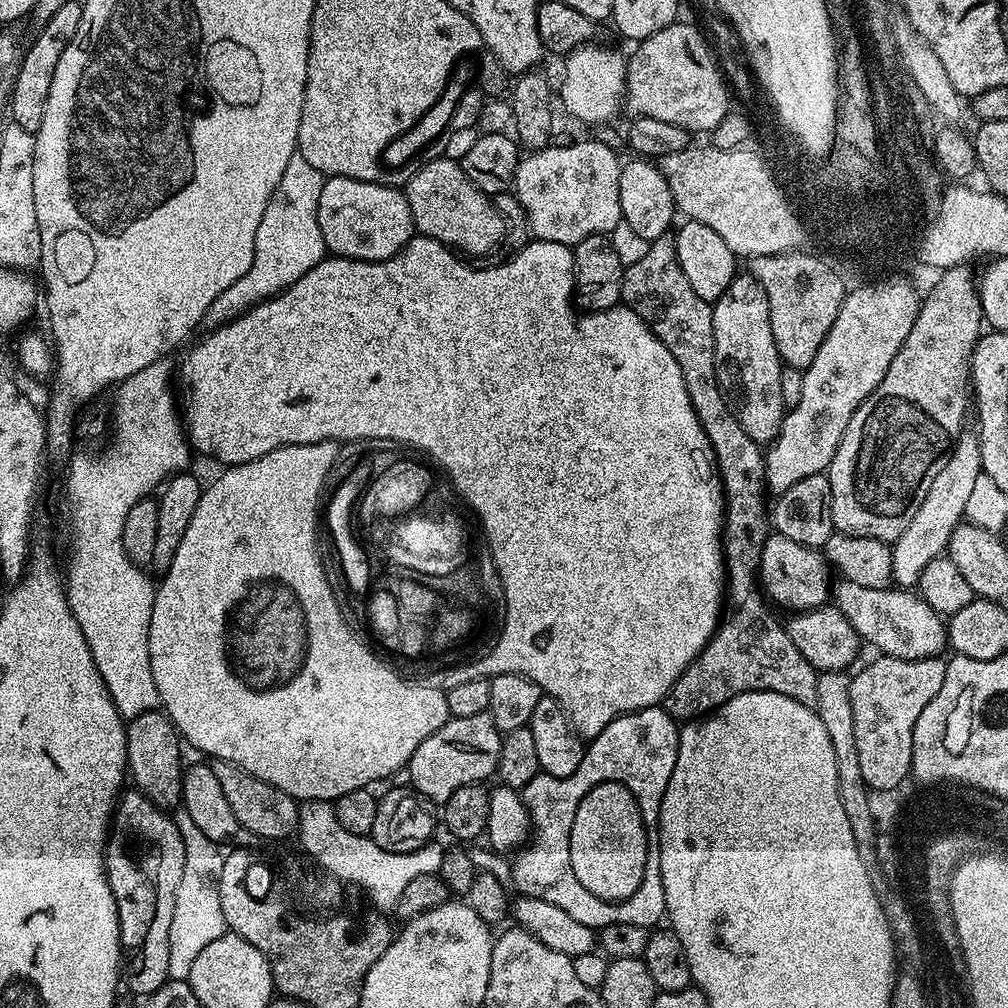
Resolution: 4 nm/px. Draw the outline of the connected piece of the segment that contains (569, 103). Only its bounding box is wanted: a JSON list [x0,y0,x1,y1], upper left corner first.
[558,42,627,124]

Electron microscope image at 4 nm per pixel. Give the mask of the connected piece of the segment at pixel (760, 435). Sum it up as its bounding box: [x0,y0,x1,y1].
[712,274,784,446]

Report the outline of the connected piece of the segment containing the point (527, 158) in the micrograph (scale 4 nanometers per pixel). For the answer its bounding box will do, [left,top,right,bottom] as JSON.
[514,140,622,246]

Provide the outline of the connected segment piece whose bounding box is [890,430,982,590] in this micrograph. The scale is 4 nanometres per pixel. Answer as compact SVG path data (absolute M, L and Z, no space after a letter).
M965 430L956 439L950 462L942 466L942 470L934 477L926 498L922 498L922 506L914 514L910 526L902 530L898 539L893 540L892 549L892 584L904 590L917 587L930 562L941 559L948 551L950 534L965 519L966 502L970 502L970 494L974 490L974 482L982 474L982 454L980 438L975 431Z

